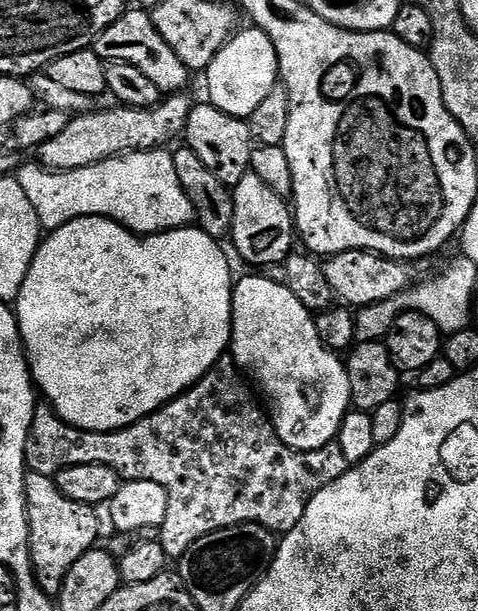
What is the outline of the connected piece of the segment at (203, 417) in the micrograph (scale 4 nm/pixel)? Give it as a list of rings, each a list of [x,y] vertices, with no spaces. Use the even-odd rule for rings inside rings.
[[[224,356],[184,394],[178,394],[172,402],[166,402],[146,418],[120,430],[78,430],[59,417],[50,405],[36,405],[35,419],[25,444],[26,469],[33,474],[54,476],[77,464],[101,464],[117,472],[123,482],[149,480],[153,484],[161,484],[167,493],[167,511],[163,525],[158,527],[157,540],[171,560],[182,558],[192,544],[201,540],[201,536],[209,536],[209,532],[217,532],[221,528],[252,522],[276,535],[288,534],[301,516],[305,516],[309,500],[313,500],[317,492],[337,480],[349,467],[338,441],[330,442],[319,450],[294,450],[286,446],[277,436],[268,411],[259,407],[260,399],[251,395],[242,377],[244,375],[234,361]]]

